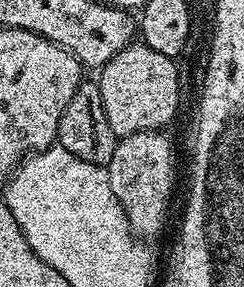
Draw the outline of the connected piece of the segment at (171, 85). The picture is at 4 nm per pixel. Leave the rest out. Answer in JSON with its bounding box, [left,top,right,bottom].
[96,41,178,137]

